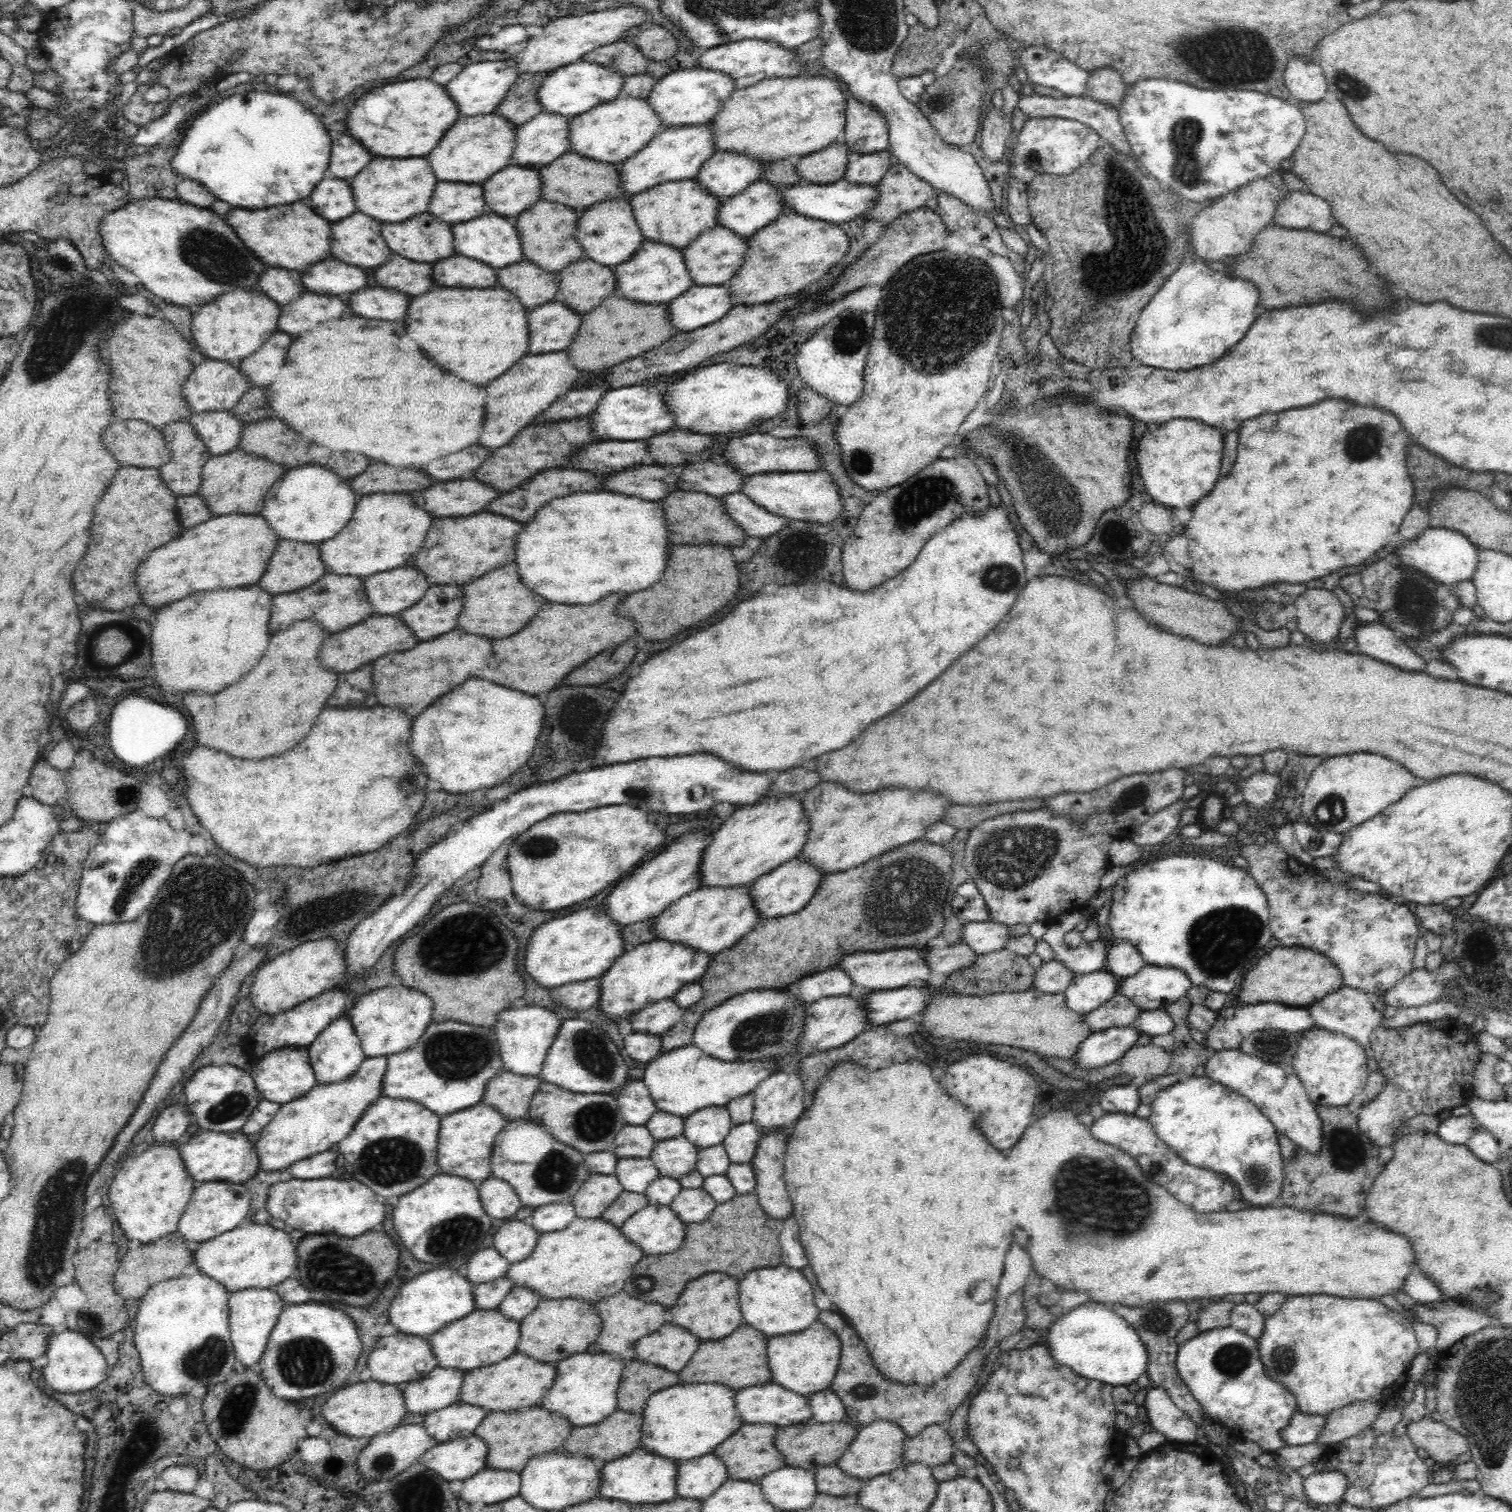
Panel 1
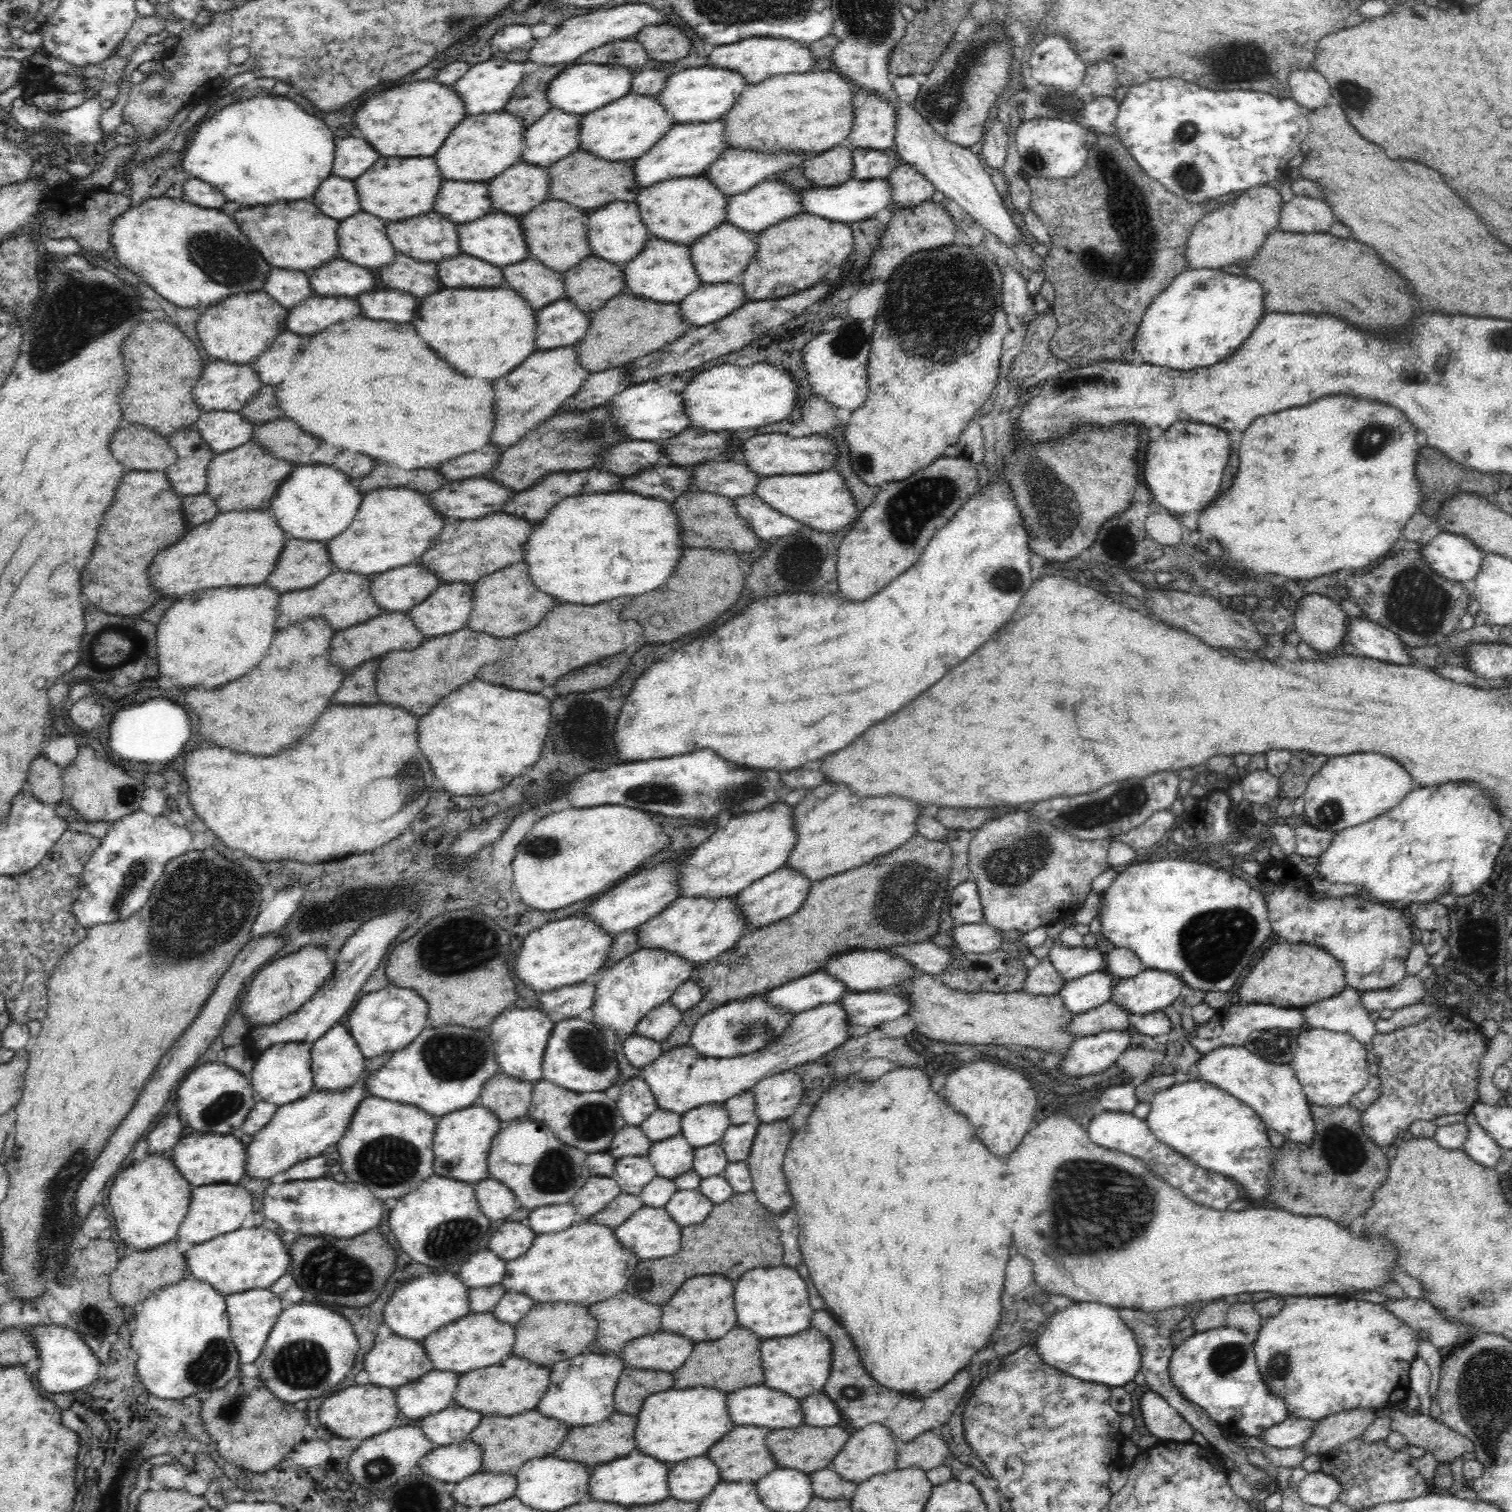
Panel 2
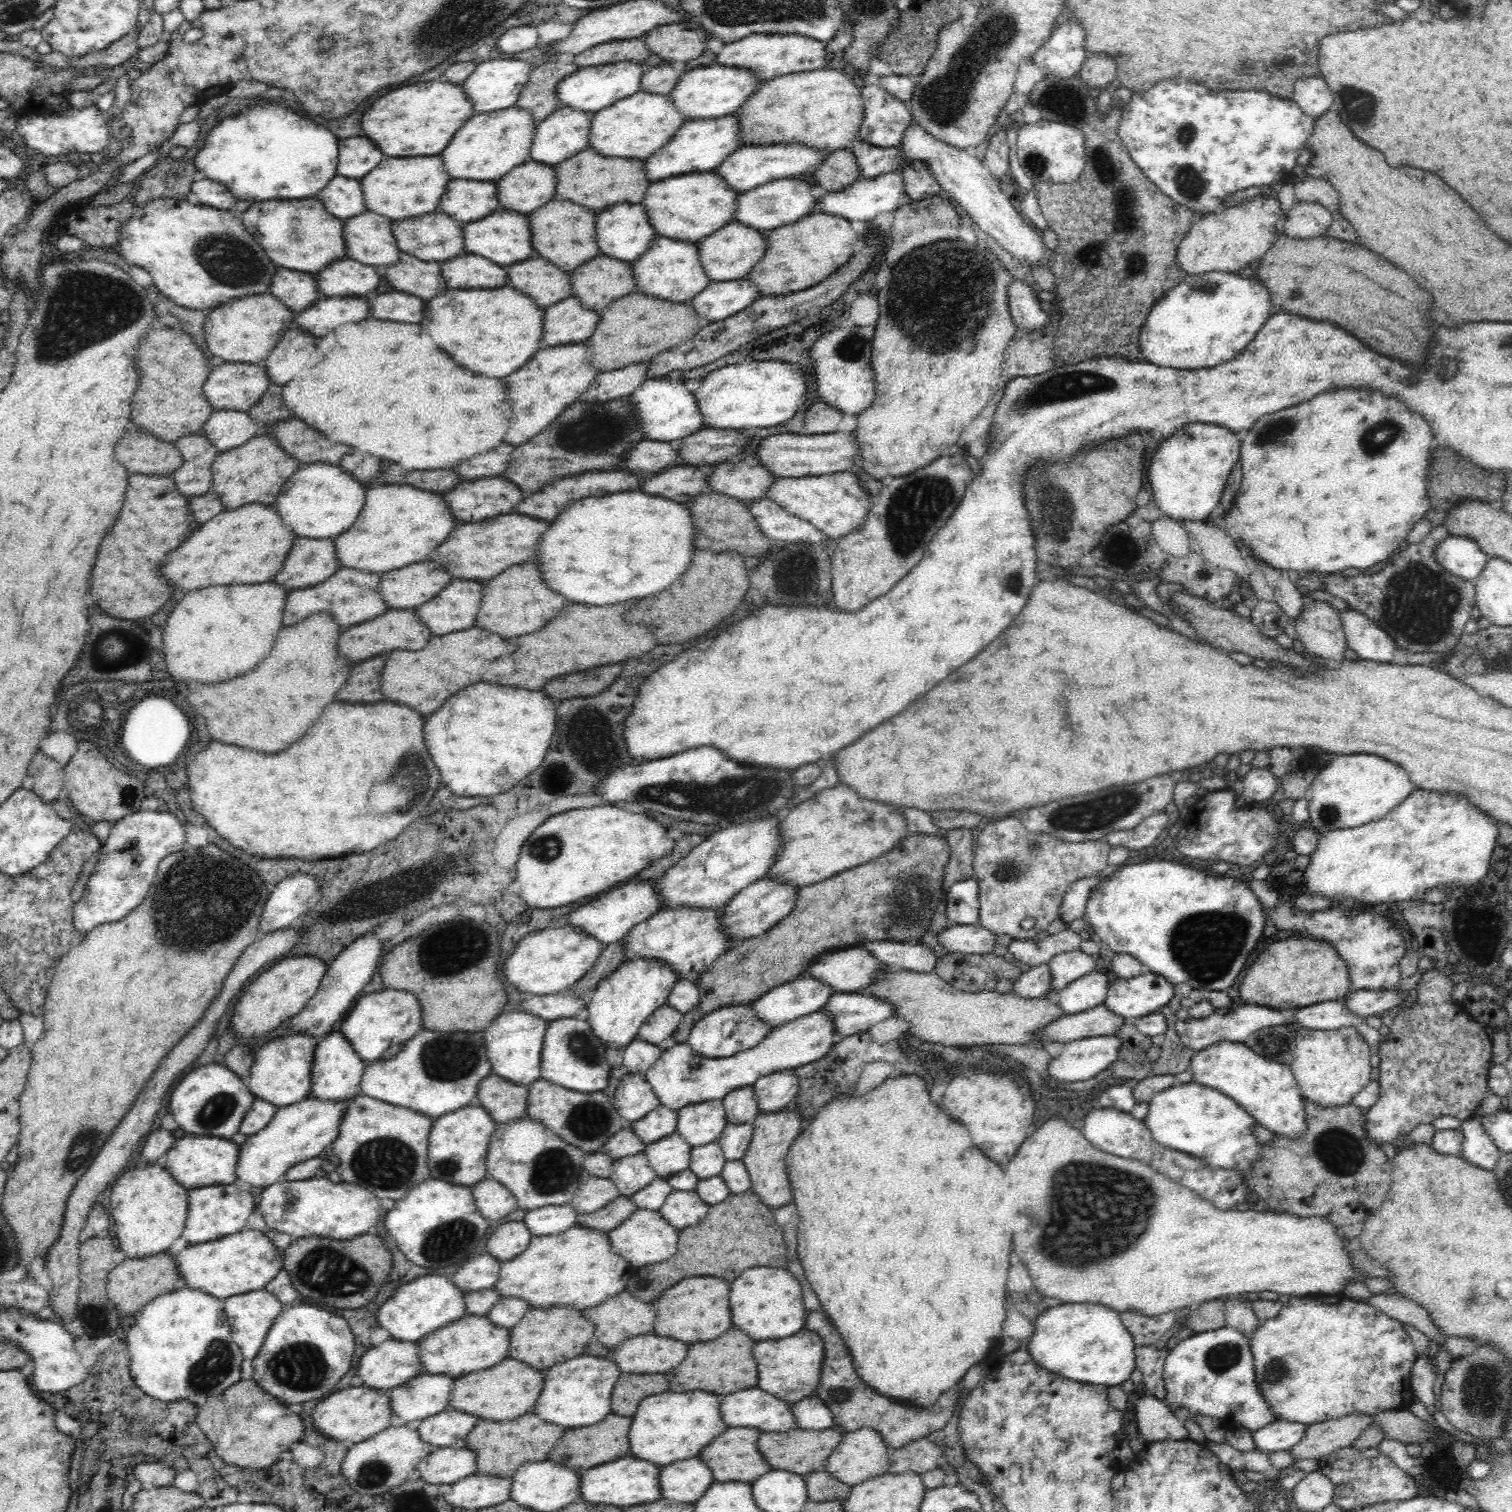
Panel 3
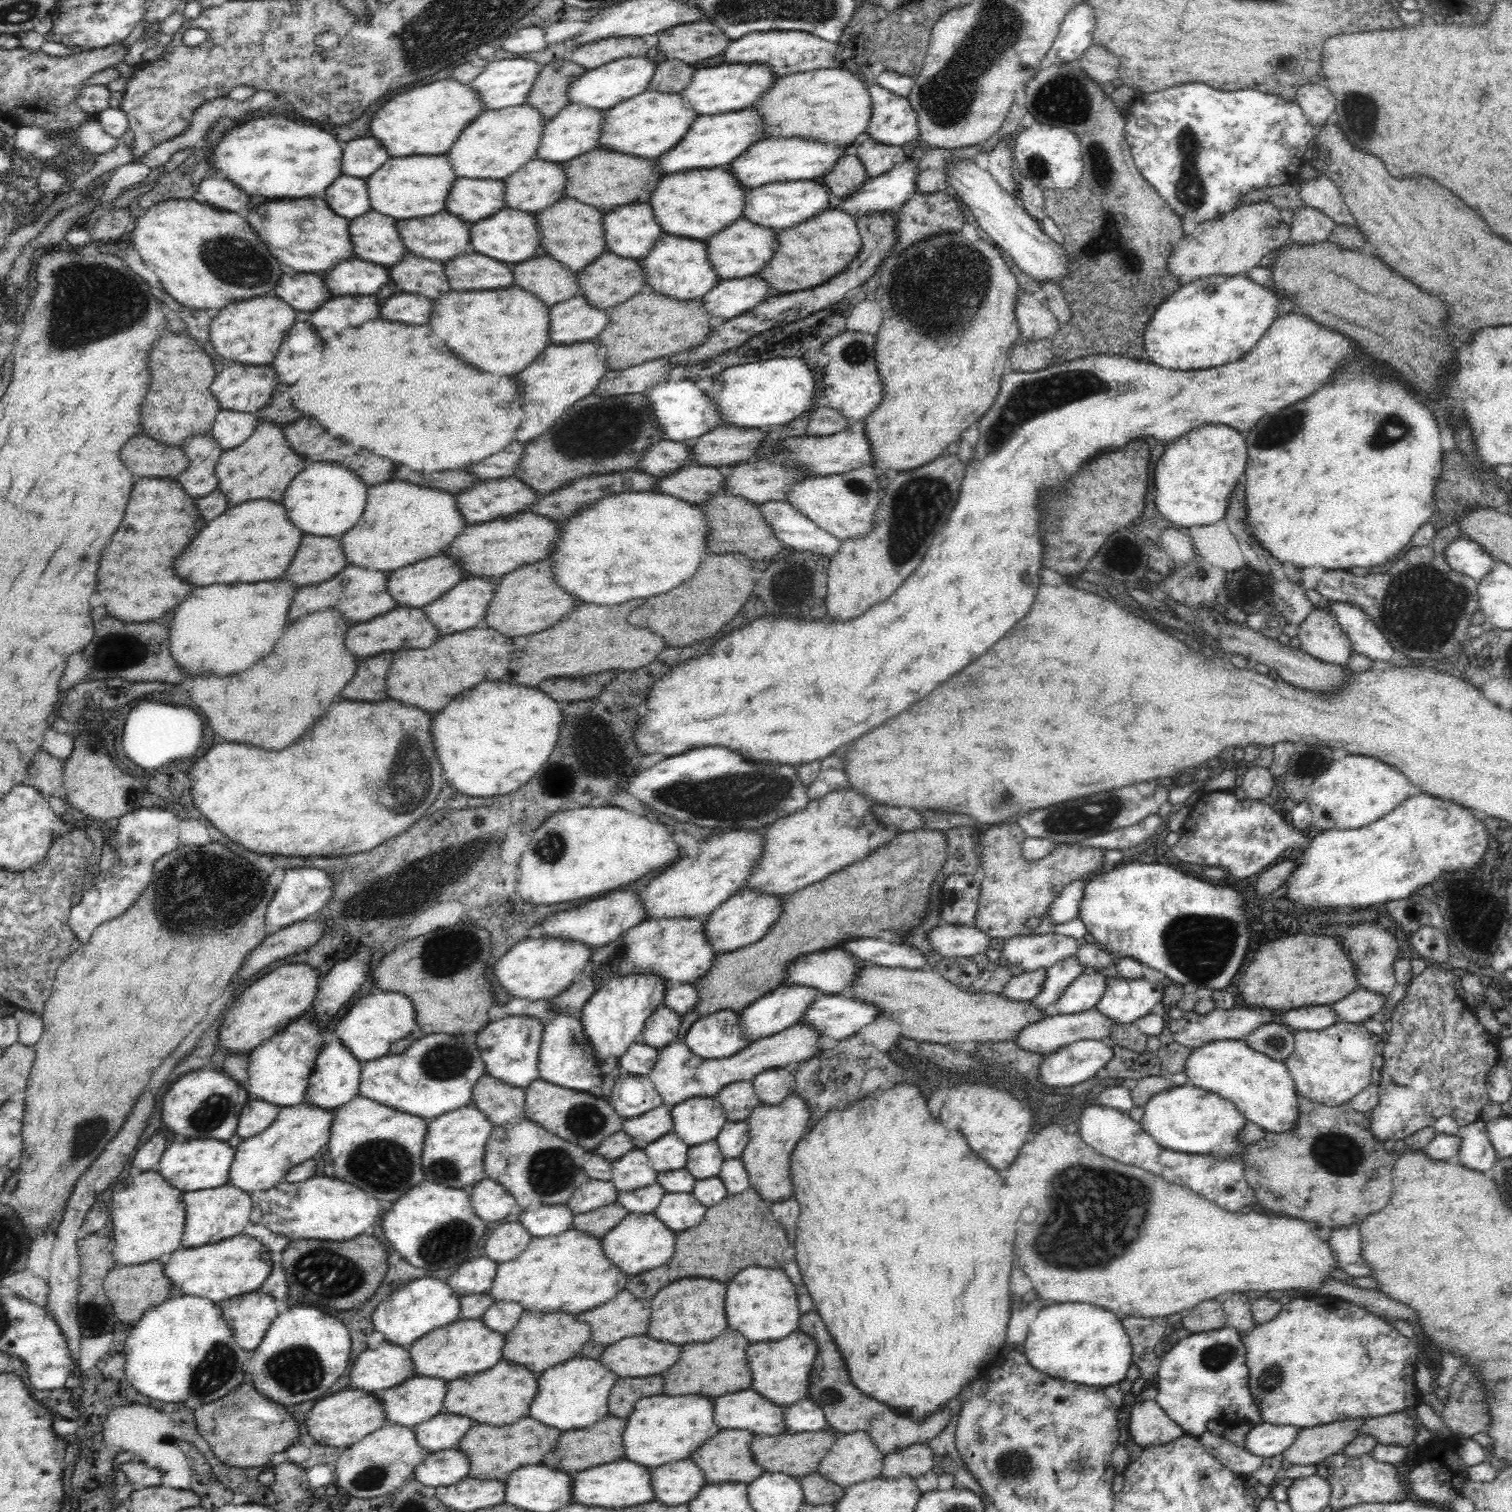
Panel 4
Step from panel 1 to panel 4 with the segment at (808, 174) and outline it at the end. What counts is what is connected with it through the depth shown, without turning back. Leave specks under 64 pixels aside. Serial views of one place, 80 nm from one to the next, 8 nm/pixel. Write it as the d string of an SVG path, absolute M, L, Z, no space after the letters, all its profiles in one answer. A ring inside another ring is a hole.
M855 153L844 155L832 174L824 175L821 180L828 191L844 200L857 193L867 181L867 171Z

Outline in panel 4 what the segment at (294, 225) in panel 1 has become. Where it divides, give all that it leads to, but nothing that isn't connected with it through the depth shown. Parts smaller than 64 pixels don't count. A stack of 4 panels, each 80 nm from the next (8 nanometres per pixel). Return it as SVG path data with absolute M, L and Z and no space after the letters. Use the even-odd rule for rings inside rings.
M323 196L268 200L266 204L258 204L248 212L248 224L256 230L256 234L260 234L260 240L268 246L268 250L272 250L278 262L290 266L290 270L296 270L296 273L330 272L338 262L354 258L348 220L334 214ZM274 226L278 230L276 236Z

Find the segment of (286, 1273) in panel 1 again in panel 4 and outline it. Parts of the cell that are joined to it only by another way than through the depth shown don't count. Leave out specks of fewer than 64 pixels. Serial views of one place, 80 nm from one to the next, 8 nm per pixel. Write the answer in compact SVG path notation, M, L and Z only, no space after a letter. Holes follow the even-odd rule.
M242 1233L213 1245L174 1251L165 1259L163 1274L174 1296L206 1298L218 1305L223 1300L259 1289L270 1274L275 1258L258 1240Z

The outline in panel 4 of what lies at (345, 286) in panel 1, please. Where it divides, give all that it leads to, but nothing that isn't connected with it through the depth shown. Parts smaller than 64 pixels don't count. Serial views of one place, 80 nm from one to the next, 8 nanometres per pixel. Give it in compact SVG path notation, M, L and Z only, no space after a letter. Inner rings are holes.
M348 260L340 262L332 272L324 274L324 282L334 296L354 296L354 294L376 294L382 286L388 284L388 270L384 266Z

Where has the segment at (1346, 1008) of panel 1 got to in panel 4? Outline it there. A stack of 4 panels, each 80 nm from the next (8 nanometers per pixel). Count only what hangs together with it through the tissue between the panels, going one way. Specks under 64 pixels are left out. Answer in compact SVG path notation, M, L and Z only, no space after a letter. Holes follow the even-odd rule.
M1330 1005L1304 1006L1279 1014L1278 1022L1292 1032L1302 1030L1320 1031L1337 1023L1337 1014Z

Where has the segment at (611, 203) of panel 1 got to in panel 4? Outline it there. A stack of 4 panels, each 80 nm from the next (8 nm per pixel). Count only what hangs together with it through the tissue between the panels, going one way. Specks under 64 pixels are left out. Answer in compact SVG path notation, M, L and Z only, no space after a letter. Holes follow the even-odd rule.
M649 202L619 206L616 212L606 216L608 251L612 250L624 258L642 260L648 256L662 233Z

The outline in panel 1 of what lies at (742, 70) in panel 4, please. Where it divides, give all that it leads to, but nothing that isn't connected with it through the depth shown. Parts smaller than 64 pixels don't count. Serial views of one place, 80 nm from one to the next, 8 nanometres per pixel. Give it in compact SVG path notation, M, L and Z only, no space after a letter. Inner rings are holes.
M697 66L688 70L667 71L651 91L648 103L660 117L664 128L668 128L710 123L736 88L731 76Z

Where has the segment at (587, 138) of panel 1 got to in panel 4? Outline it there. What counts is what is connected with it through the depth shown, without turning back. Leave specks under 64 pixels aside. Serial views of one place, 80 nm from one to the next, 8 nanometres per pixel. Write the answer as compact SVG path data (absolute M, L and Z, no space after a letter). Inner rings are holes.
M649 88L645 91L606 111L598 147L640 158L657 159L683 141L684 135L700 114L690 107L682 94L664 93Z

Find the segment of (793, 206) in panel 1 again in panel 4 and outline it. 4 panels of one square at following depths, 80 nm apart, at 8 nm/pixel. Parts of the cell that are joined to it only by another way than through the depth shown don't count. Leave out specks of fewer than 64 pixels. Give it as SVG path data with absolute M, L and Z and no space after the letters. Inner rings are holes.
M910 153L908 158L894 166L888 173L877 176L876 178L869 177L867 181L861 186L861 189L845 198L841 202L842 209L848 214L860 212L860 214L874 214L874 212L888 212L888 210L895 211L901 208L912 198L917 192L916 175L918 175L918 161L916 154Z

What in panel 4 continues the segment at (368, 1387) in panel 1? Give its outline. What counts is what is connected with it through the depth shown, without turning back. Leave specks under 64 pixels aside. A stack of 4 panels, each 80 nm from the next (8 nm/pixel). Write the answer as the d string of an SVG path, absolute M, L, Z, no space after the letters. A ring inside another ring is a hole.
M346 1388L322 1398L324 1400L317 1400L316 1404L308 1410L308 1418L304 1418L306 1431L322 1445L336 1448L349 1447L387 1424L378 1395L364 1392L364 1390Z

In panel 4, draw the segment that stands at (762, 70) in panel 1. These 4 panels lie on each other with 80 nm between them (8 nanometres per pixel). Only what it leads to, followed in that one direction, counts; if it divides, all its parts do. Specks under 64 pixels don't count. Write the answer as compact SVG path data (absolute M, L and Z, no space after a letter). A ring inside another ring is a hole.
M755 31L732 41L723 53L725 63L760 63L770 65L775 76L784 77L789 74L804 73L818 68L836 68L836 52L839 44L818 39L803 31Z

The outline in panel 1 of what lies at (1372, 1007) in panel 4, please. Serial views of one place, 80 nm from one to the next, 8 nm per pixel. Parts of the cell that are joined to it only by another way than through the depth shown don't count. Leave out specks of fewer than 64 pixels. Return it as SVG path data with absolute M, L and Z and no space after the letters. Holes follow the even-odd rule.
M1444 961L1433 972L1426 969L1416 969L1399 980L1392 988L1382 995L1371 996L1373 1006L1378 999L1385 1006L1399 1009L1404 1007L1419 1007L1440 1000L1444 984L1454 980L1454 976L1460 976L1460 967L1456 963Z

